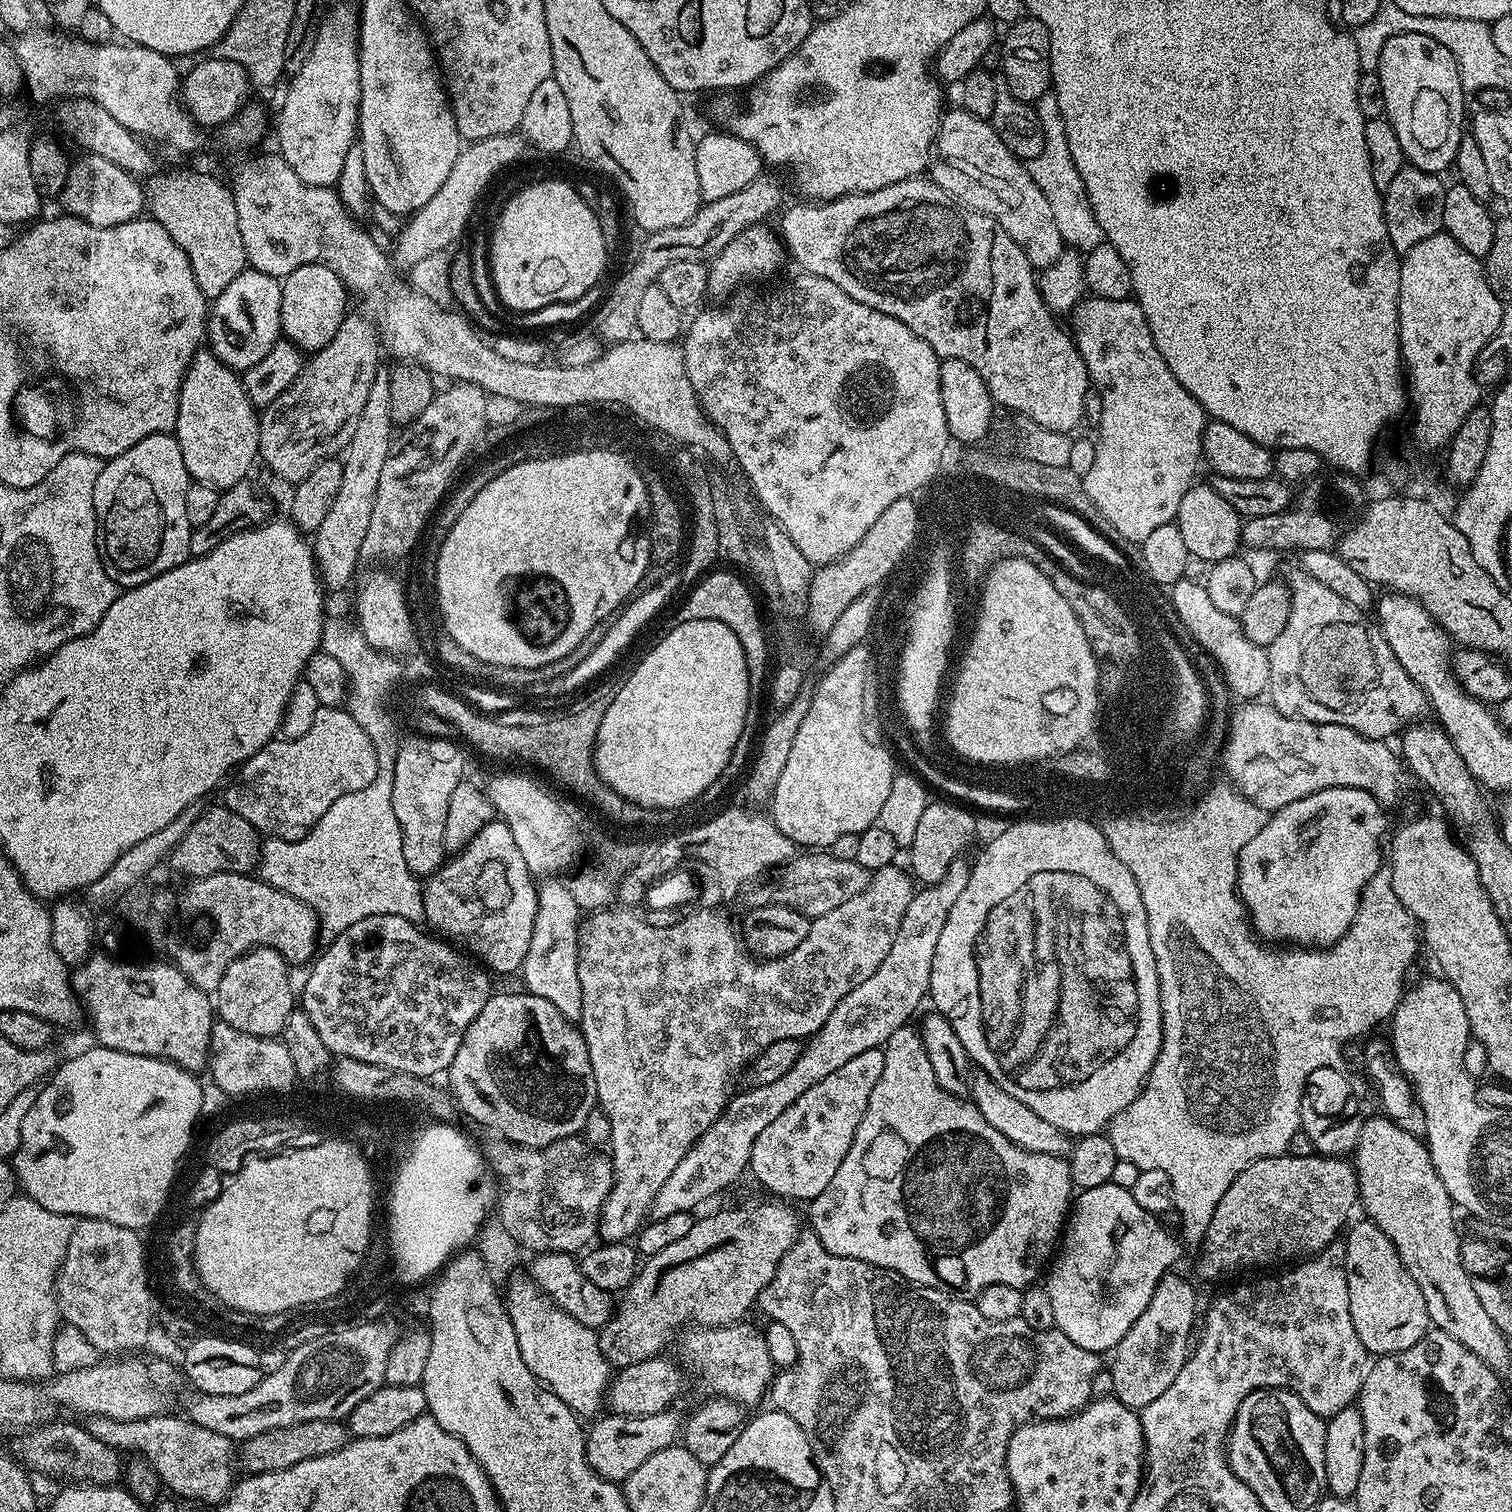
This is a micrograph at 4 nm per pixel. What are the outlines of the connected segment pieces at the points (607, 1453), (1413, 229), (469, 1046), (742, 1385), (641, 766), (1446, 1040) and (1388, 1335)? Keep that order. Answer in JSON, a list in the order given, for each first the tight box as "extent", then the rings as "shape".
[{"extent":[586,1410,682,1481],"shape":[[[676,1410],[645,1416],[607,1415],[601,1415],[595,1421],[597,1424],[586,1432],[588,1465],[607,1480],[624,1481],[630,1474],[634,1474],[634,1470],[638,1470],[638,1466],[642,1466],[642,1462],[646,1462],[646,1458],[658,1454],[658,1450],[673,1447],[682,1436],[682,1416]]]},{"extent":[1384,163,1446,254],"shape":[[[1405,163],[1394,182],[1384,193],[1384,221],[1386,222],[1386,234],[1390,234],[1390,242],[1398,254],[1414,250],[1418,242],[1430,238],[1435,232],[1443,229],[1442,206],[1444,205],[1444,193],[1446,184],[1435,172],[1418,170],[1414,165]]]},{"extent":[446,990,597,1148],"shape":[[[521,990],[514,994],[502,994],[496,992],[489,995],[486,1006],[482,1006],[478,1018],[470,1022],[466,1034],[462,1038],[462,1046],[458,1046],[458,1054],[454,1054],[454,1062],[448,1067],[446,1073],[448,1084],[456,1095],[456,1104],[476,1124],[496,1132],[497,1137],[506,1139],[512,1144],[521,1144],[524,1148],[545,1148],[554,1142],[564,1140],[568,1136],[575,1136],[583,1133],[586,1126],[586,1118],[589,1117],[592,1108],[597,1107],[596,1083],[594,1082],[594,1066],[590,1066],[590,1050],[586,1050],[584,1036],[580,1033],[579,1027],[573,1021],[567,1020],[551,1002],[546,998],[538,998],[534,993]]]},{"extent":[679,1322,774,1406],"shape":[[[737,1322],[725,1328],[688,1330],[679,1337],[679,1344],[679,1363],[685,1369],[696,1371],[696,1380],[705,1397],[732,1400],[741,1406],[756,1404],[763,1396],[765,1399],[774,1379],[774,1365],[759,1327],[751,1328],[748,1322]]]},{"extent":[594,620,748,810],"shape":[[[686,620],[675,625],[640,661],[636,664],[636,669],[624,680],[624,685],[617,690],[616,696],[611,697],[606,714],[602,718],[602,726],[598,726],[598,738],[596,739],[596,749],[594,758],[598,774],[603,778],[605,784],[612,788],[622,798],[630,802],[640,804],[643,808],[653,810],[677,810],[683,804],[699,801],[700,796],[726,769],[730,762],[731,752],[738,742],[739,735],[743,732],[743,726],[746,722],[747,704],[748,704],[748,667],[746,658],[742,654],[742,642],[734,638],[734,630],[722,622],[713,620]]]},{"extent":[1390,978,1483,1213],"shape":[[[1443,978],[1435,979],[1420,980],[1401,995],[1400,1005],[1396,1007],[1390,1021],[1390,1043],[1398,1066],[1411,1082],[1412,1093],[1426,1118],[1422,1139],[1428,1146],[1430,1162],[1434,1162],[1434,1170],[1438,1172],[1438,1178],[1442,1180],[1442,1186],[1446,1188],[1446,1194],[1452,1199],[1453,1205],[1466,1213],[1469,1208],[1476,1208],[1476,1192],[1472,1192],[1472,1176],[1468,1176],[1468,1156],[1472,1156],[1478,1129],[1483,1127],[1476,1099],[1470,1094],[1466,1079],[1468,1071],[1464,1065],[1466,1046],[1472,1031],[1466,1018],[1466,1006],[1462,1006],[1462,998],[1458,998],[1458,990],[1454,990],[1454,986]]]},{"extent":[1342,1218,1430,1353],"shape":[[[1360,1218],[1354,1224],[1347,1229],[1348,1237],[1346,1232],[1343,1237],[1344,1248],[1342,1247],[1346,1290],[1350,1298],[1350,1318],[1354,1322],[1354,1330],[1358,1330],[1358,1338],[1365,1353],[1401,1352],[1414,1346],[1414,1342],[1421,1340],[1424,1333],[1429,1331],[1430,1321],[1426,1314],[1426,1302],[1422,1299],[1422,1290],[1418,1290],[1418,1282],[1414,1282],[1406,1266],[1402,1266],[1402,1258],[1398,1258],[1394,1242],[1390,1242],[1390,1238],[1386,1238],[1386,1234],[1378,1230],[1373,1220]]]}]

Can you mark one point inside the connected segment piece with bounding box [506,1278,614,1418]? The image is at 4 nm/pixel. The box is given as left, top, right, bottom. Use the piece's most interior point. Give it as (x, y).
(563, 1355)

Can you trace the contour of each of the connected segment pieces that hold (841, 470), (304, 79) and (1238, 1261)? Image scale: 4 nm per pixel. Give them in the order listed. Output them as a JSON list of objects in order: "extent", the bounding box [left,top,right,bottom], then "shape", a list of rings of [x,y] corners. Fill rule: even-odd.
[{"extent":[682,274,951,566],"shape":[[[796,274],[789,284],[784,284],[781,288],[776,288],[773,292],[744,292],[748,290],[736,290],[731,293],[723,301],[721,308],[708,308],[697,311],[696,316],[687,325],[686,331],[682,336],[682,347],[684,349],[684,361],[686,362],[686,374],[690,378],[690,386],[694,386],[694,394],[700,399],[700,407],[703,408],[705,416],[709,417],[712,422],[717,423],[720,431],[730,442],[732,451],[736,455],[737,462],[743,472],[743,477],[750,485],[750,492],[758,501],[759,507],[764,508],[771,519],[777,520],[782,526],[782,530],[786,530],[786,534],[790,538],[790,542],[794,542],[794,546],[798,546],[798,550],[802,550],[802,554],[806,554],[809,565],[819,566],[821,564],[833,564],[835,560],[846,555],[862,537],[868,533],[870,526],[874,526],[874,522],[878,522],[878,518],[882,518],[882,510],[886,510],[886,506],[890,506],[890,502],[896,502],[898,498],[913,495],[928,485],[935,477],[941,466],[941,455],[948,450],[948,443],[951,440],[949,428],[946,426],[946,414],[942,407],[941,396],[941,357],[933,350],[933,348],[922,338],[918,338],[918,334],[914,334],[914,330],[910,330],[910,326],[906,326],[898,318],[894,318],[890,314],[882,314],[882,310],[874,310],[870,306],[866,306],[862,302],[858,302],[854,298],[850,298],[850,294],[843,292],[840,287],[834,286],[834,282],[830,282],[826,278],[818,278],[807,274]]]},{"extent":[276,4,360,188],"shape":[[[340,4],[337,8],[329,7],[323,14],[318,30],[318,38],[314,38],[314,50],[310,50],[310,58],[306,58],[302,70],[291,77],[288,93],[280,104],[280,117],[276,120],[276,140],[280,143],[279,155],[310,186],[330,188],[336,185],[342,174],[342,165],[346,162],[346,154],[358,140],[360,122],[360,17],[357,9],[348,4]]]},{"extent":[1196,1155,1360,1280],"shape":[[[1292,1155],[1256,1160],[1246,1166],[1246,1170],[1242,1170],[1234,1182],[1230,1182],[1230,1190],[1222,1194],[1210,1218],[1210,1226],[1206,1226],[1204,1239],[1198,1245],[1200,1257],[1196,1260],[1196,1272],[1202,1279],[1216,1280],[1227,1272],[1236,1272],[1239,1268],[1256,1268],[1259,1264],[1272,1264],[1275,1260],[1311,1258],[1317,1252],[1333,1247],[1332,1239],[1341,1235],[1342,1229],[1349,1223],[1348,1215],[1352,1207],[1355,1209],[1360,1199],[1355,1163],[1343,1156]]]}]

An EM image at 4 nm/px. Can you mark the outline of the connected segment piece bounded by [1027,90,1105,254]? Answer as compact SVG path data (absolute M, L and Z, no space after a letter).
M1049 91L1042 98L1034 101L1038 118L1044 131L1042 154L1027 165L1030 178L1046 194L1046 202L1050 202L1050 210L1054 210L1054 222L1058 222L1058 234L1062 234L1065 245L1080 254L1094 250L1094 246L1105 243L1102 226L1098 226L1098 218L1094 218L1094 210L1088 201L1086 186L1078 174L1078 166L1074 166L1074 158L1070 154L1070 142L1066 138L1066 122L1062 122L1062 110L1058 110L1056 93Z

